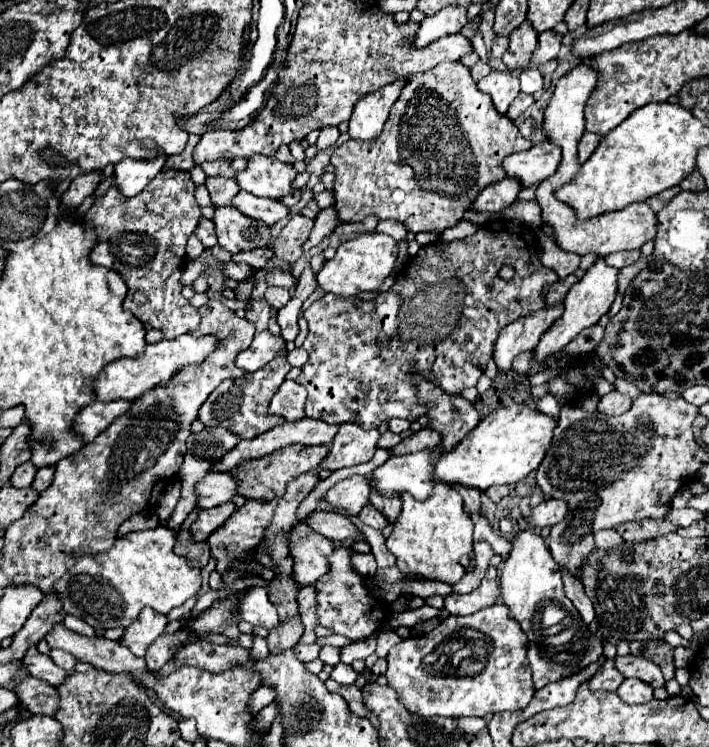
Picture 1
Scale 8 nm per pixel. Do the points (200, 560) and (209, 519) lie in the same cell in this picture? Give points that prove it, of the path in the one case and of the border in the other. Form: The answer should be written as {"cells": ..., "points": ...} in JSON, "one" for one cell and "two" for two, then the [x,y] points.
{"cells":"two","points":[[201,509],[198,519],[190,528],[190,532],[192,533],[193,541],[197,543],[206,542]]}

